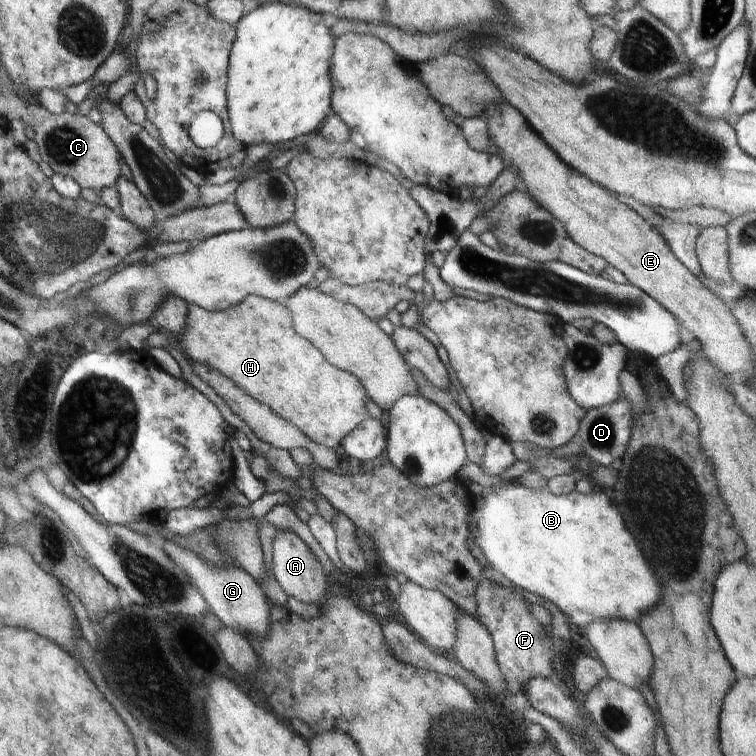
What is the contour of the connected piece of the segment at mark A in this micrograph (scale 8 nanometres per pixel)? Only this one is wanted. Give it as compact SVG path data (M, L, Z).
M282 530L280 534L275 536L272 547L272 558L274 560L270 567L276 581L280 583L286 595L292 596L300 602L318 602L321 607L324 606L326 590L328 590L326 587L330 578L326 575L326 570L320 564L320 558L316 558L312 548L298 534L286 532L286 530Z

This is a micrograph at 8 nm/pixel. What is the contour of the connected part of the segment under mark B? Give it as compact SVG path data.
M517 481L516 484L508 484L508 486L500 486L494 490L488 490L487 494L482 493L482 498L478 500L478 510L470 512L470 528L468 528L468 536L474 540L474 543L482 551L490 568L502 574L515 586L519 586L524 590L534 593L548 601L554 603L568 618L568 624L576 627L578 630L584 629L586 624L596 622L596 620L612 620L612 618L622 618L622 620L630 620L630 622L638 623L642 618L642 614L646 614L648 610L652 610L658 605L662 598L662 586L660 580L656 578L654 570L650 566L646 566L646 558L642 556L634 536L628 532L628 528L624 526L622 516L618 514L618 510L614 508L612 500L606 494L600 492L591 492L590 494L580 494L577 491L571 491L565 494L553 494L547 490L530 490Z

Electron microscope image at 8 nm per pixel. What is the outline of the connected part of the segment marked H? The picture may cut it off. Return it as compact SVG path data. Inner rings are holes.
M246 294L242 302L228 310L204 311L194 302L187 303L188 316L184 332L178 336L177 343L188 361L198 366L208 366L215 373L222 374L230 382L234 382L246 396L254 398L256 402L264 405L268 410L273 410L278 418L296 426L298 432L312 442L324 448L336 448L343 443L343 439L369 418L366 404L370 400L362 384L350 372L335 368L322 358L318 348L314 348L308 340L298 336L292 326L290 312L278 302L254 295Z

